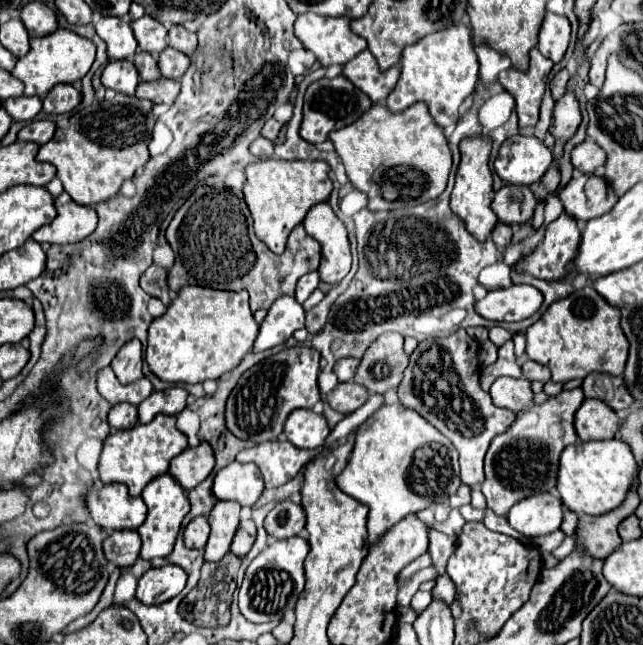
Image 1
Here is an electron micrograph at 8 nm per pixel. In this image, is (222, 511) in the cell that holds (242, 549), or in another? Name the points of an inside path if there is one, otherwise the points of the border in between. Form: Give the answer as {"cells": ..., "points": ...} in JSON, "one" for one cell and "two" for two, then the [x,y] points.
{"cells":"two","points":[[230,551],[233,538],[235,537],[237,528],[239,527],[242,518]]}

